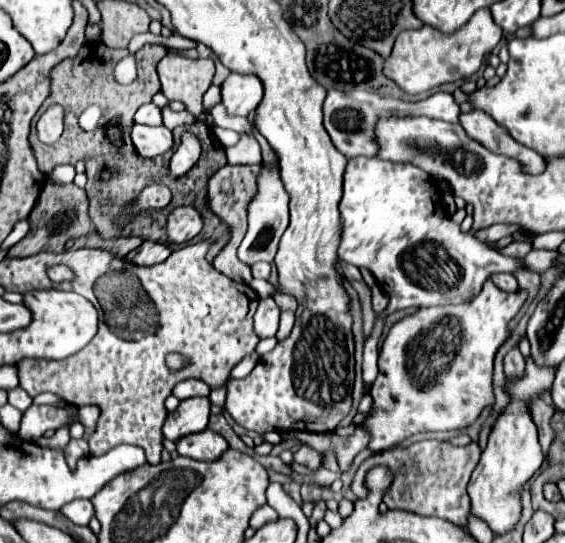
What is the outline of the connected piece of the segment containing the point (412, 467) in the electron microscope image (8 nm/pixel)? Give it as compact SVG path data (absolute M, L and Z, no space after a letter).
M422 440L408 448L386 450L382 454L374 454L358 468L352 482L352 490L362 492L362 498L364 498L364 494L368 494L368 488L364 486L364 474L368 472L368 468L386 466L392 472L392 484L382 498L388 508L400 508L422 516L438 516L466 526L466 514L470 512L466 484L480 460L480 452L482 450L478 448L476 442L456 448L456 446L450 446L448 442L438 442L438 440Z

